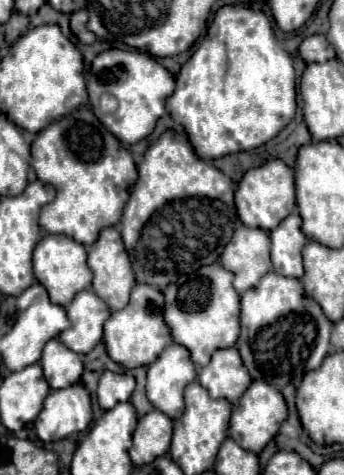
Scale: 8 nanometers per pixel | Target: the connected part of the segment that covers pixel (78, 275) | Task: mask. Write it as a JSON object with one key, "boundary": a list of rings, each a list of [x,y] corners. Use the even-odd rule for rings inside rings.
{"boundary":[[[44,236],[32,254],[32,262],[34,262],[34,276],[38,278],[38,282],[42,282],[52,298],[52,302],[60,304],[60,306],[68,306],[72,302],[72,298],[80,292],[90,288],[92,284],[92,272],[88,270],[86,264],[86,250],[84,246],[80,246],[76,240],[68,238],[68,236]]]}

